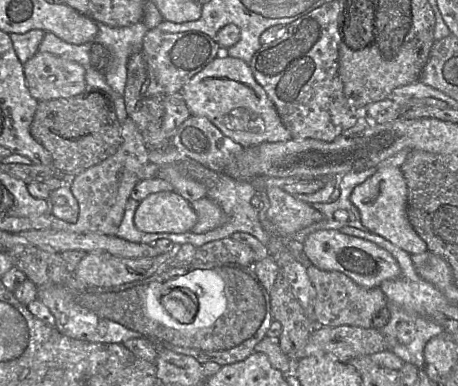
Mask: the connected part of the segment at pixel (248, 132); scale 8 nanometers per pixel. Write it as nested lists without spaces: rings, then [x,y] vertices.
[[[221,48],[221,54],[195,74],[181,89],[185,103],[192,116],[206,117],[221,133],[243,148],[262,143],[277,143],[291,140],[290,132],[283,125],[278,112],[265,90],[259,85],[248,63],[227,55],[227,49]]]

